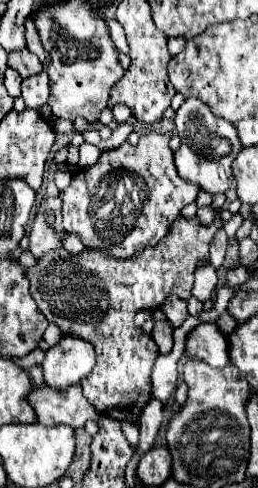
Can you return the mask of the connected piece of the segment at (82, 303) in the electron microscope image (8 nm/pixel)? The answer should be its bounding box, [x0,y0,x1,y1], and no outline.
[29,216,217,422]

